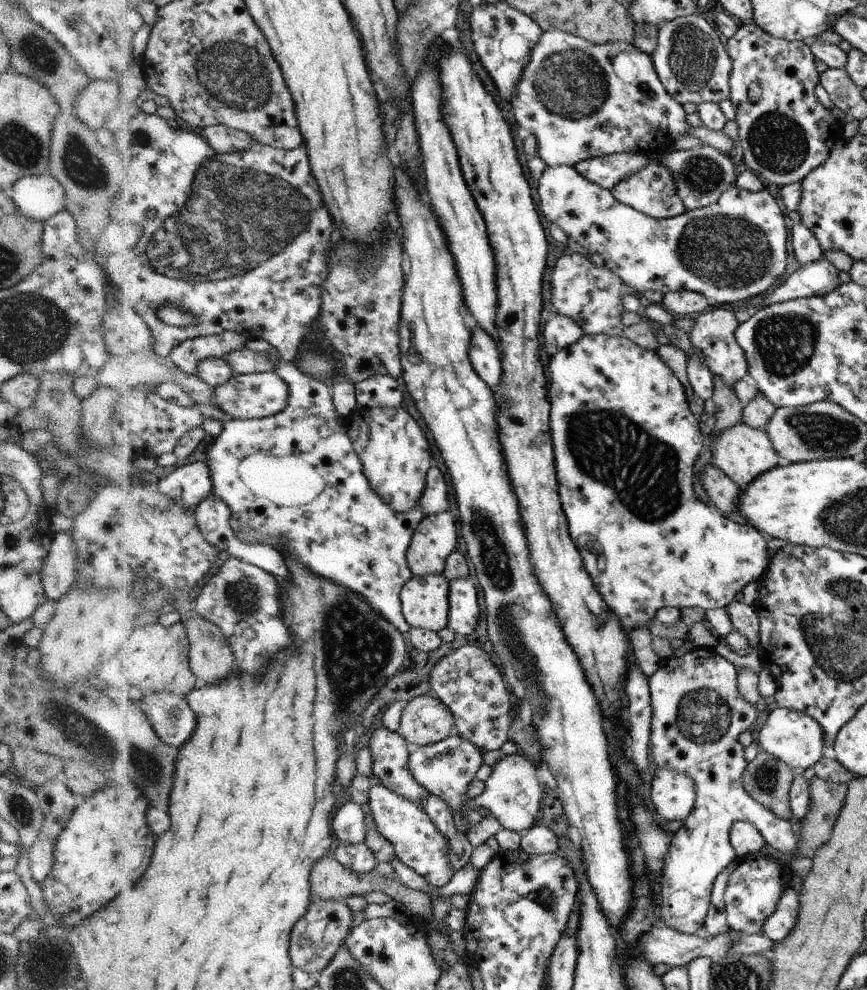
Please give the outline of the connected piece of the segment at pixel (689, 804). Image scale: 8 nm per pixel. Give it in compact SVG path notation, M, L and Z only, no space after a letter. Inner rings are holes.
M658 769L652 776L651 800L655 812L665 819L684 820L695 808L695 783L685 774Z

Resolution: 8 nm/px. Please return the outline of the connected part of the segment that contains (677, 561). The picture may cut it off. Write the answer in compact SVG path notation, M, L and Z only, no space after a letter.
M588 335L582 337L578 342L575 342L574 345L567 346L558 352L555 352L550 356L549 365L552 366L552 442L556 444L555 446L555 468L556 476L560 478L560 490L559 497L560 502L563 505L563 510L567 515L567 521L570 526L571 538L574 540L579 553L583 558L583 562L586 566L588 574L591 576L593 582L595 583L596 588L599 590L599 593L603 595L604 600L606 600L607 605L611 608L612 612L621 620L621 625L625 632L629 632L634 627L646 626L649 624L652 618L657 616L657 613L660 609L664 607L676 607L677 609L684 608L684 606L698 606L698 608L704 608L705 611L708 609L724 609L731 604L737 598L738 592L742 591L744 586L749 582L759 583L761 578L766 574L769 567L769 556L768 556L768 545L767 538L759 530L756 530L752 525L733 522L728 520L723 516L718 516L718 514L712 514L706 504L696 498L694 490L692 490L692 484L694 484L694 464L697 464L696 458L698 458L698 452L704 444L704 437L700 434L700 428L698 428L698 420L694 418L694 414L688 410L688 400L686 400L686 390L684 386L680 384L680 380L674 376L674 372L662 362L662 358L658 356L657 352L650 352L650 350L642 348L637 344L634 344L628 338L621 335Z

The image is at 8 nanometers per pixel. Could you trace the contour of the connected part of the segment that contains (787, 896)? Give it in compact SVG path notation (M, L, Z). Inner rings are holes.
M792 888L784 890L775 912L767 918L762 934L770 937L775 943L783 941L795 928L799 918L799 894Z

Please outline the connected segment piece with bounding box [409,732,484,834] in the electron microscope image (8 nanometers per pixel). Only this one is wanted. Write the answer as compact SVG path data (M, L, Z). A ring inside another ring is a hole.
M458 734L437 742L435 745L412 747L409 754L409 769L421 785L424 785L432 795L436 795L448 804L452 814L458 814L467 824L466 833L475 825L468 818L470 814L459 813L462 802L468 800L469 786L475 777L475 772L482 766L483 753L471 742L461 739Z

